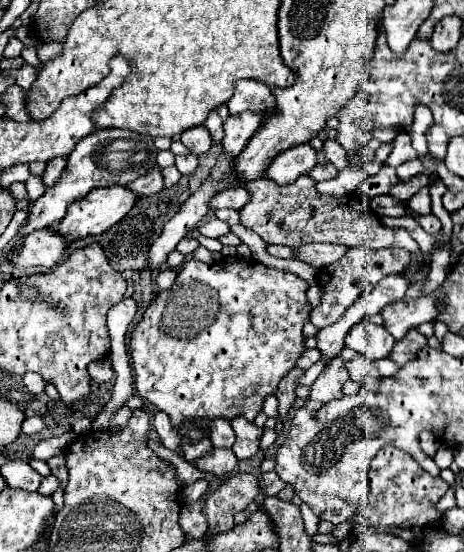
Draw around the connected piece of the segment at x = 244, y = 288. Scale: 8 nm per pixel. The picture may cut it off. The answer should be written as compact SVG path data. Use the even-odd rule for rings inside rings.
M186 260L174 280L174 286L170 290L158 292L152 302L148 304L148 308L144 310L142 318L138 320L138 324L132 330L130 336L130 354L132 354L132 366L134 366L134 384L138 394L144 400L150 400L158 410L166 412L170 416L170 422L178 428L180 434L192 438L192 440L200 440L202 436L198 436L198 428L192 426L192 422L198 422L198 418L234 418L238 414L242 414L246 420L254 420L258 416L258 412L262 410L262 402L266 396L274 394L278 390L278 382L296 366L296 360L301 357L304 352L303 327L304 322L308 320L310 314L310 304L306 300L306 290L308 284L304 280L300 280L296 274L288 274L288 272L280 272L280 270L270 270L260 262L254 260L220 260L216 264L204 264L198 260Z

